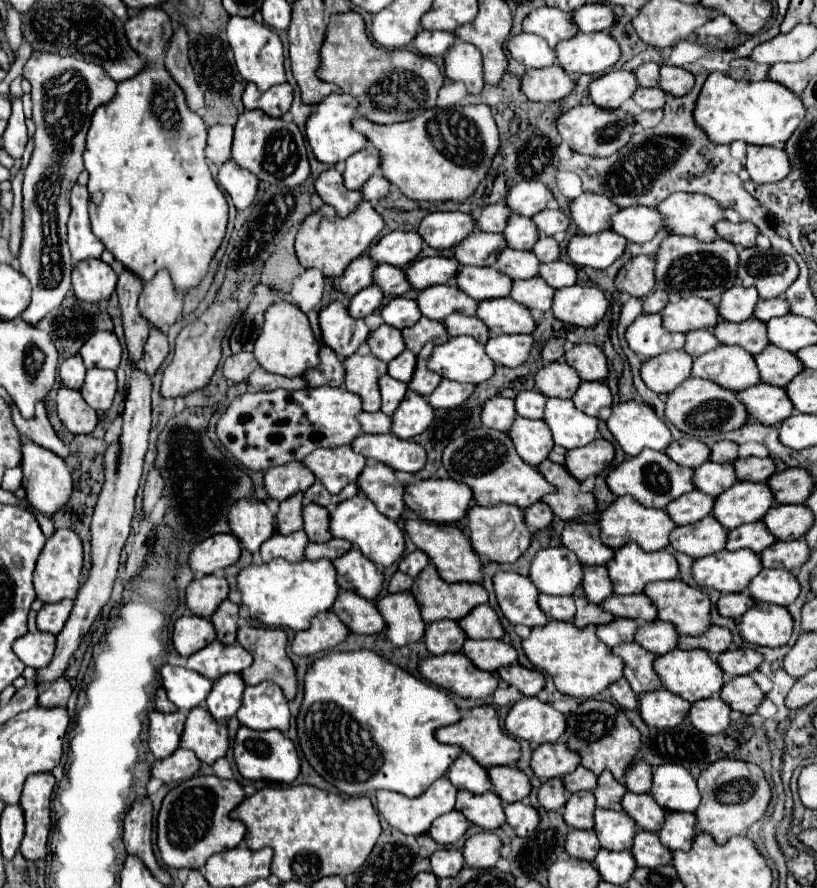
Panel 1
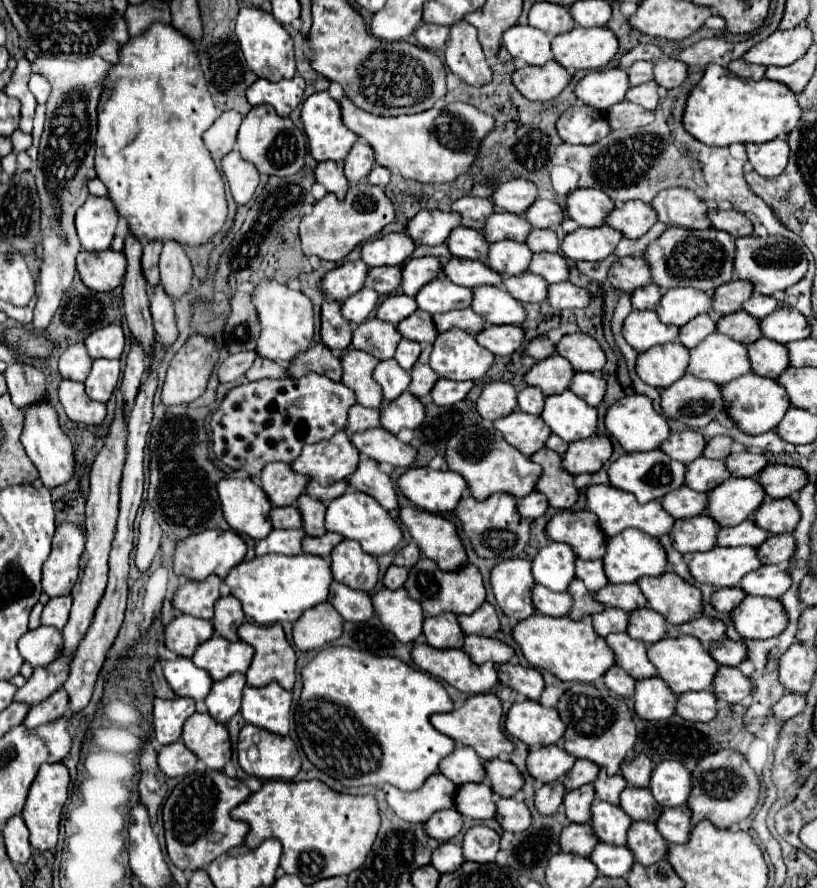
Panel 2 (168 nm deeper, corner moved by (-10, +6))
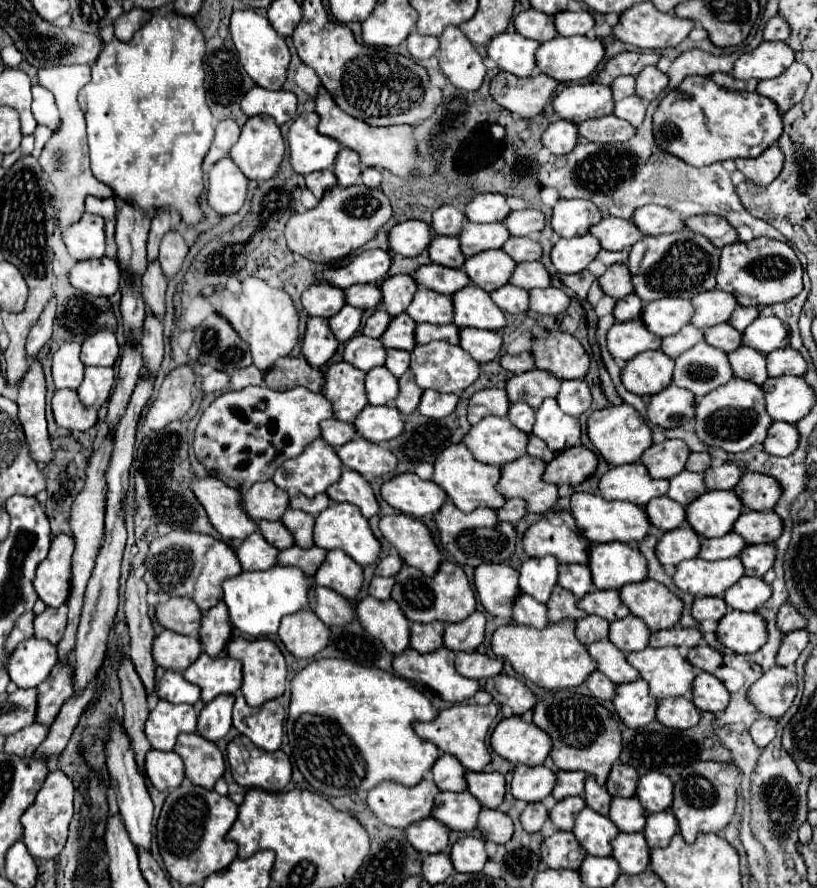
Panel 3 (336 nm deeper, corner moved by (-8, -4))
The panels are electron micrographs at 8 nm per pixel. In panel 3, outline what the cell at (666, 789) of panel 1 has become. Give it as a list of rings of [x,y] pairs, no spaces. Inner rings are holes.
[[[649,772],[639,778],[637,798],[643,808],[651,812],[665,812],[673,804],[673,780],[661,772]]]

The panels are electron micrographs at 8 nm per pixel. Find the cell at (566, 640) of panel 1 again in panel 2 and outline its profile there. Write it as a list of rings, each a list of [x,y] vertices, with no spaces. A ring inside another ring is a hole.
[[[531,614],[531,618],[517,622],[511,634],[513,640],[519,644],[525,660],[533,668],[543,668],[559,680],[595,682],[605,674],[607,668],[615,664],[613,652],[607,650],[607,642],[593,632],[589,616],[581,620],[571,620],[569,616],[553,618],[545,614]]]

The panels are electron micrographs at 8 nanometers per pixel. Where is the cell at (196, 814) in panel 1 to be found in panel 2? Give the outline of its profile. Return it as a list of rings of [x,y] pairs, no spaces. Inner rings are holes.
[[[201,770],[185,776],[169,794],[163,806],[167,854],[171,862],[181,870],[201,870],[209,866],[217,856],[243,844],[247,836],[247,822],[237,822],[229,812],[247,800],[251,790],[237,778],[229,778],[225,772]]]

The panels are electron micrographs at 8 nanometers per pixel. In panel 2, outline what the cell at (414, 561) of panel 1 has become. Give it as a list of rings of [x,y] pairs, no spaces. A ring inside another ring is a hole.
[[[411,542],[411,544],[407,544],[405,548],[401,548],[399,552],[395,552],[393,564],[395,564],[395,566],[403,566],[403,568],[411,568],[419,558],[421,558],[421,552],[419,552],[417,544]]]

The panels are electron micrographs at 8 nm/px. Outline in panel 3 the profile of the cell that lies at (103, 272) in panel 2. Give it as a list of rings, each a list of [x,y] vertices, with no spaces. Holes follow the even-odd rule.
[[[93,258],[77,262],[69,272],[73,288],[91,296],[113,296],[121,286],[121,270],[115,258]]]

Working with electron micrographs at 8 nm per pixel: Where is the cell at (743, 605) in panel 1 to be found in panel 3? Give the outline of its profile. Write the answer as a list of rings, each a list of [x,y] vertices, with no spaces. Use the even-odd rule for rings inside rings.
[[[697,598],[693,602],[693,618],[697,622],[703,622],[703,620],[715,620],[719,622],[725,614],[727,614],[727,604],[723,598]]]

